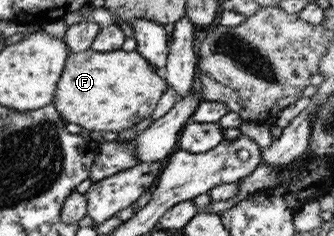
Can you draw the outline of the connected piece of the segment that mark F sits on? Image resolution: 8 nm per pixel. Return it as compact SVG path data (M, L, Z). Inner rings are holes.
M90 48L68 56L62 78L56 86L53 104L66 123L75 123L88 131L120 134L151 117L167 90L164 74L156 72L156 68L136 50L94 52Z

